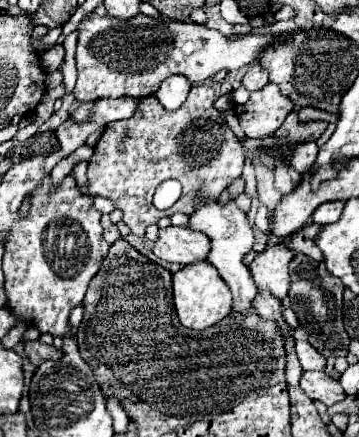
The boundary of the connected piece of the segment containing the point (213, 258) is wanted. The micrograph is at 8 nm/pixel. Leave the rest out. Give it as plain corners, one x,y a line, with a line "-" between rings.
230,200
228,204
218,204
218,202
212,202
212,204
204,204
198,208
196,214
190,216
190,222
188,222
188,228
190,230
198,230
198,232
204,232
210,240
212,240
212,250
208,254
208,262
212,266
216,266
216,270
220,272
222,280
228,284
232,296
234,296
234,302
232,302
232,312
234,314
242,314
242,312
250,312
252,306
254,306
254,298
256,298
256,284
250,276
250,270
248,266
242,262
244,254
248,254
252,250
252,244
254,244
254,232
252,232
252,226
248,224
248,218
246,218
246,212
242,212
234,200

